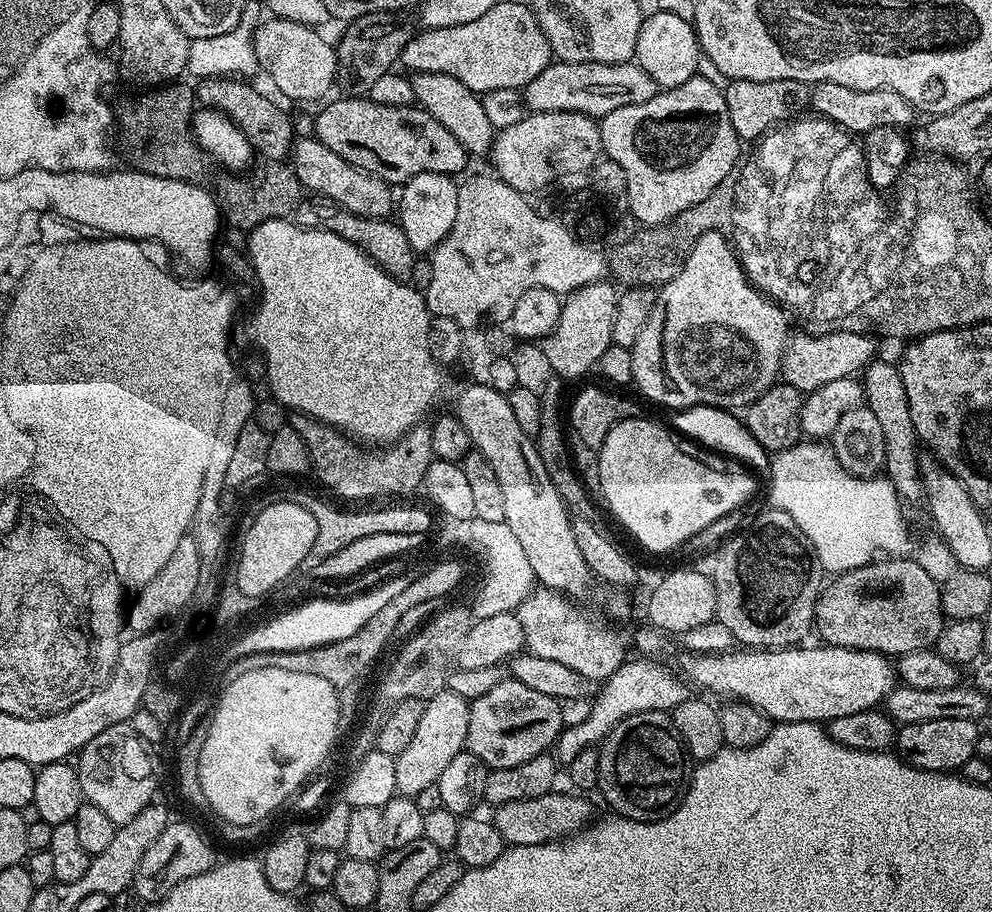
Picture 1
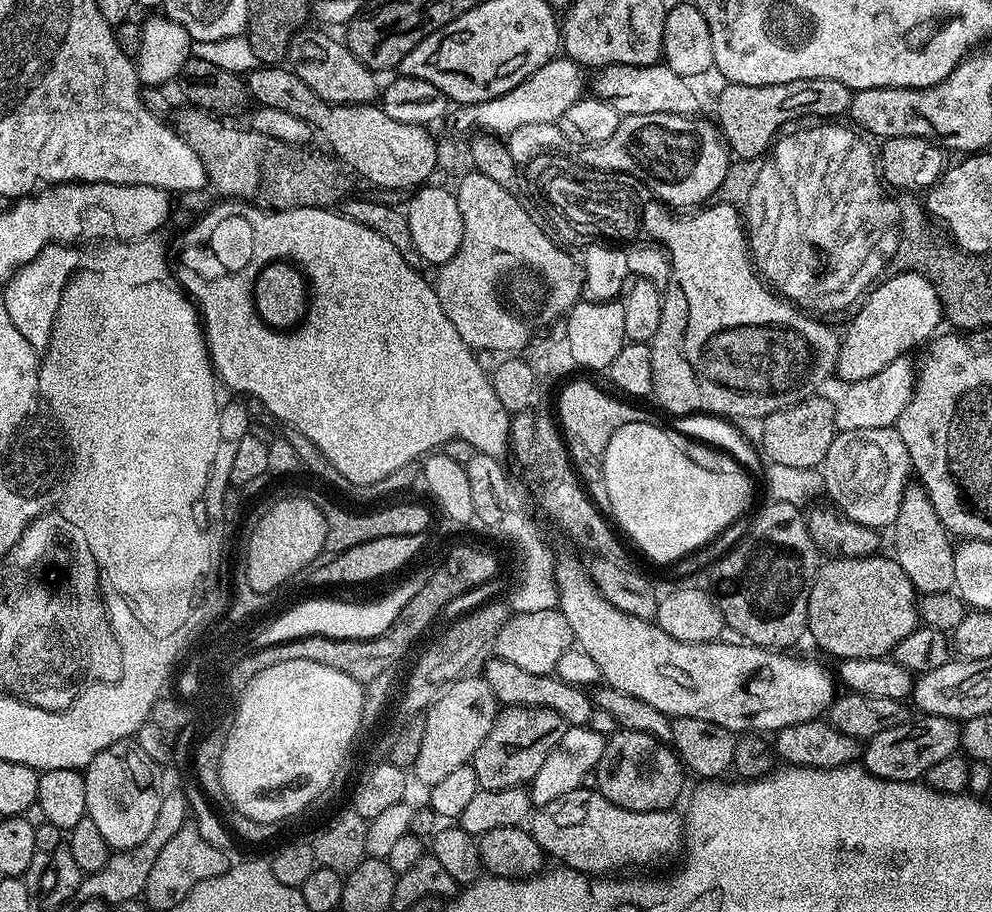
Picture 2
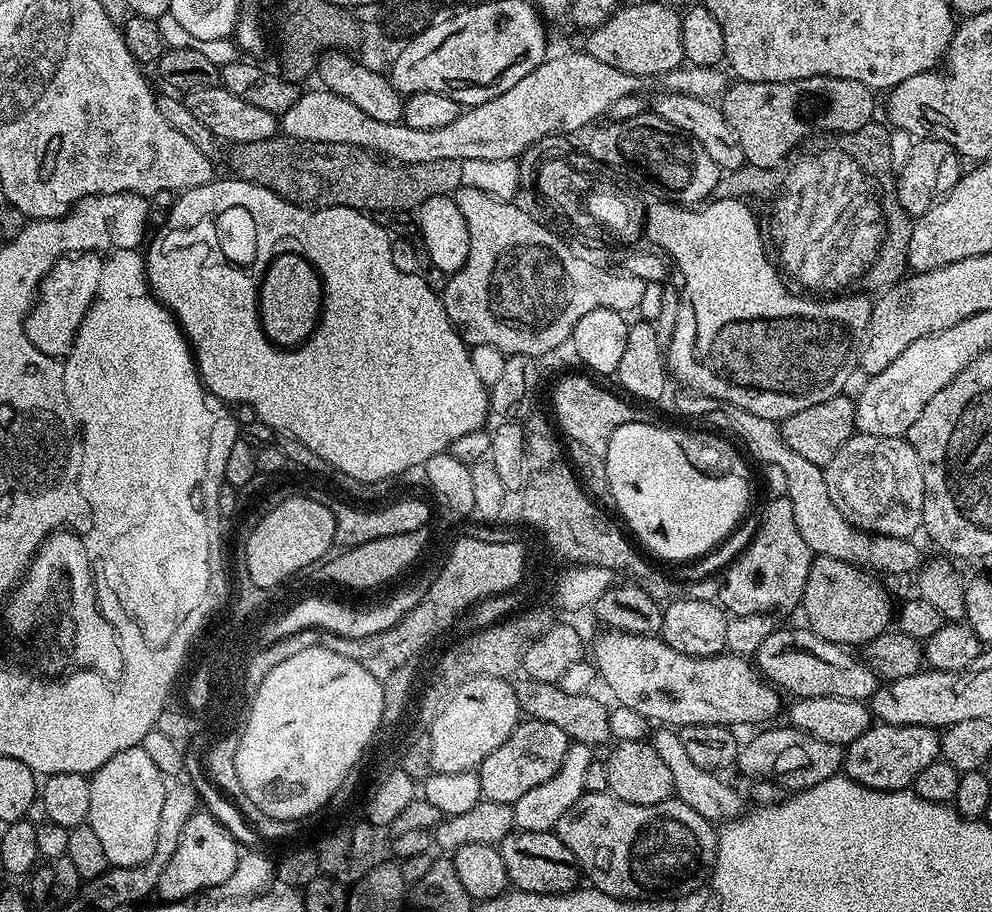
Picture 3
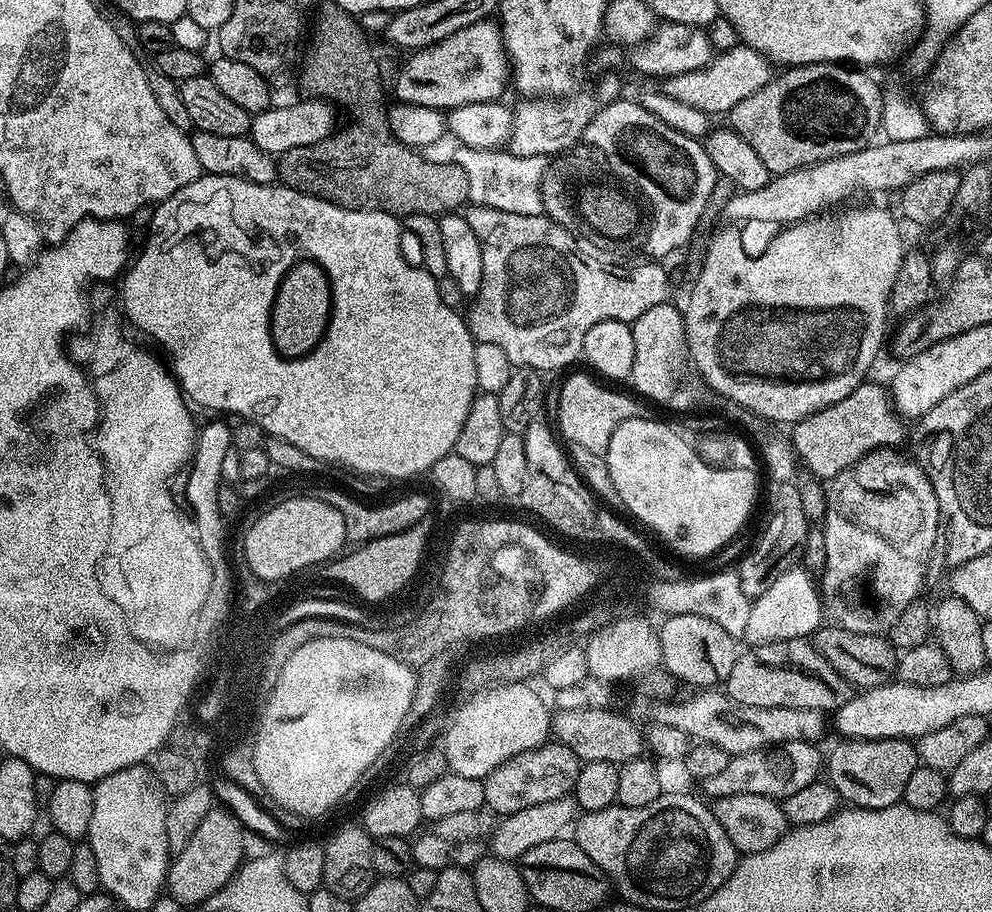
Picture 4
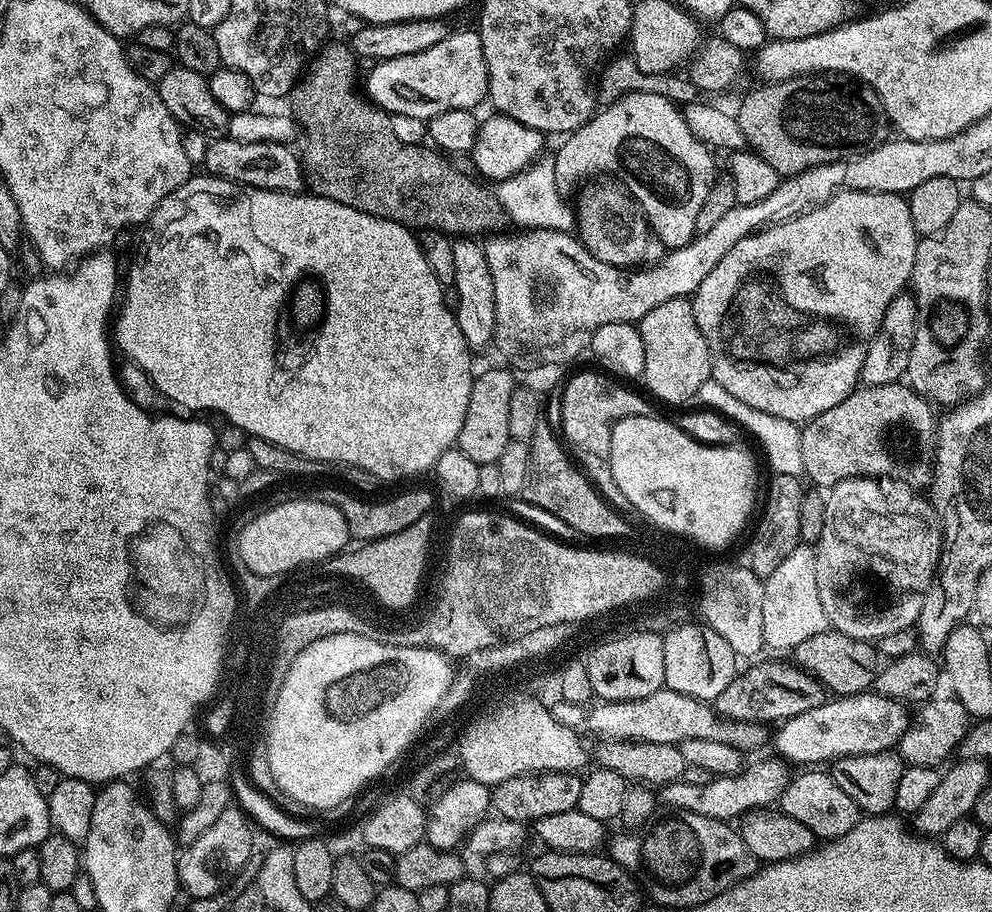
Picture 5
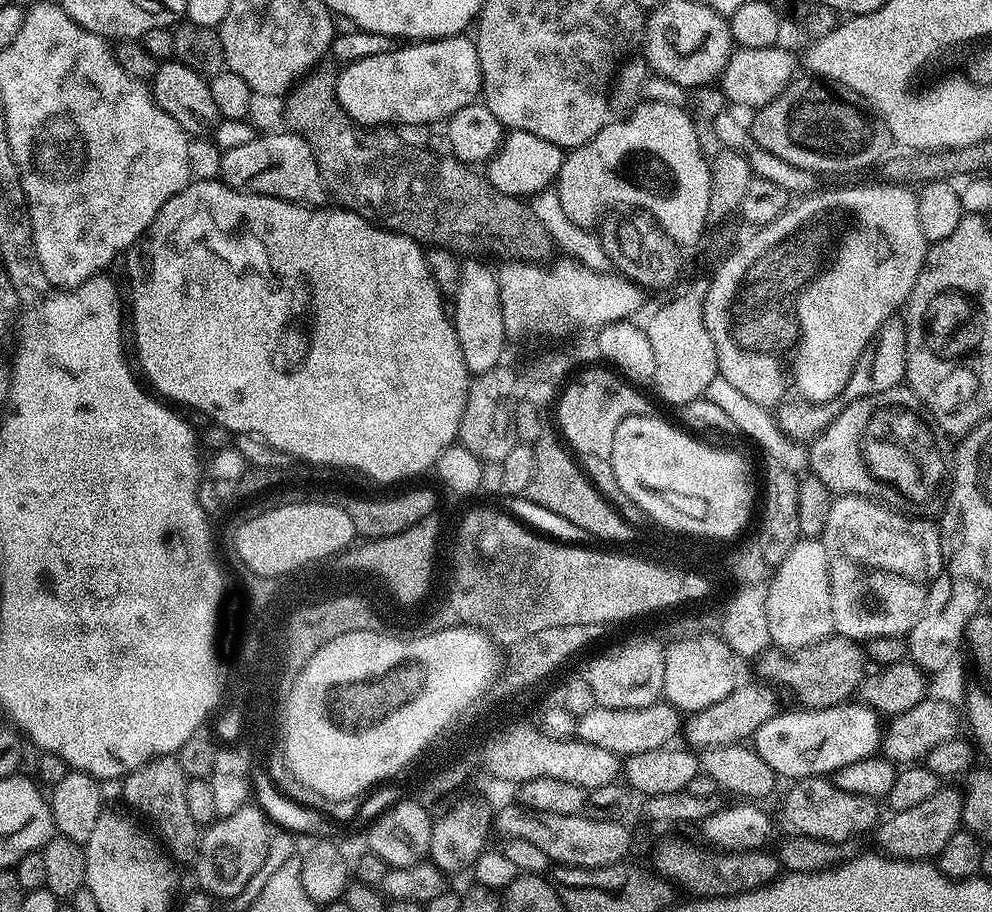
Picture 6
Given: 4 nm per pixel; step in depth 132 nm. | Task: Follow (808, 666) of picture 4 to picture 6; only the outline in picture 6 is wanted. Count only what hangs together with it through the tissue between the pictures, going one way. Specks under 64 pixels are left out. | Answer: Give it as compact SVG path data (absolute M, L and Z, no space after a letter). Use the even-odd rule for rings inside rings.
M737 683L736 689L722 702L714 702L714 706L706 706L706 710L691 713L688 720L683 721L682 736L684 732L683 743L692 750L707 750L709 748L721 748L727 744L739 744L748 742L755 737L758 726L762 726L771 718L777 715L776 700L773 689L765 686L763 683L756 684Z

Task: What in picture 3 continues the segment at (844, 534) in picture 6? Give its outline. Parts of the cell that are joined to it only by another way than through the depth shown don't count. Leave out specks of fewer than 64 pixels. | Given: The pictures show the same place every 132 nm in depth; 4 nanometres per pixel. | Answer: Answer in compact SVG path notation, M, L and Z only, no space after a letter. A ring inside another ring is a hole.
M861 432L853 434L849 440L842 446L842 450L838 450L838 454L834 454L834 458L830 458L828 464L823 465L824 477L826 478L826 490L830 494L830 498L834 502L834 506L838 506L838 510L842 510L842 514L847 520L850 520L855 528L863 528L865 532L876 532L880 536L903 536L905 538L915 537L915 532L921 531L924 522L924 483L922 482L922 466L918 462L918 454L914 450L914 446L908 444L904 436L875 436L874 434L866 434Z

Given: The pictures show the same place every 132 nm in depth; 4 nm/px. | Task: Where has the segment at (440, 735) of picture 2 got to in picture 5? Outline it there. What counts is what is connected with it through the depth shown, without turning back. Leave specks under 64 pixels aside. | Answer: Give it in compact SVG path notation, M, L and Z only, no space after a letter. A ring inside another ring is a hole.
M531 702L519 708L500 712L483 723L476 724L467 739L463 740L464 760L470 772L467 779L477 780L489 786L506 782L506 778L526 776L533 772L575 772L581 771L590 752L580 741L581 733L554 718L551 707Z

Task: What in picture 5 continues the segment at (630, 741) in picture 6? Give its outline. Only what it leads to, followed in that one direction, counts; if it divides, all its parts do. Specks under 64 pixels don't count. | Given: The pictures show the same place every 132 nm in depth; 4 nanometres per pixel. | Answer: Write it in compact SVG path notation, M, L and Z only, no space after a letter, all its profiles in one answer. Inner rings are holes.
M666 687L659 688L654 694L646 694L646 698L610 700L597 705L597 708L587 709L586 728L594 732L596 737L607 740L662 742L678 746L690 738L707 738L710 742L734 746L742 754L748 754L770 740L770 732L768 736L769 729L765 725L754 721L728 720L709 701L690 698Z

